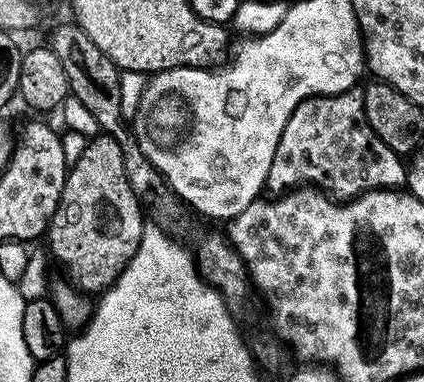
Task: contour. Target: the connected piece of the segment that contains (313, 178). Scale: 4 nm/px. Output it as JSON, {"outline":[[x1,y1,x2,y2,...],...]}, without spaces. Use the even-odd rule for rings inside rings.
{"outline":[[355,87,342,93,310,97,294,108,288,123,284,123,280,143,276,143,276,155,272,155,272,167,266,176,265,188,271,189,271,194,281,195,299,187,317,187,335,199,349,199,373,189,397,189,405,186,407,168,407,162,388,147,369,125,365,115,363,90]]}

